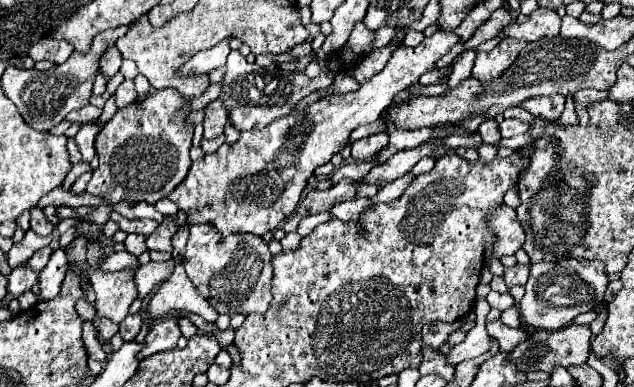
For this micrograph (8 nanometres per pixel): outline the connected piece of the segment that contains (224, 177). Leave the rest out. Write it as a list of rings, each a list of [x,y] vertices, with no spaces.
[[[437,31],[417,47],[399,45],[385,69],[363,83],[359,91],[315,101],[299,113],[275,119],[265,129],[243,131],[237,143],[223,143],[215,153],[205,155],[203,161],[195,161],[169,199],[187,213],[189,223],[213,223],[223,235],[237,231],[265,235],[267,231],[275,231],[295,211],[315,167],[329,163],[347,145],[349,133],[355,127],[377,121],[393,97],[417,83],[423,73],[433,71],[437,61],[457,41],[459,35],[453,31]]]

